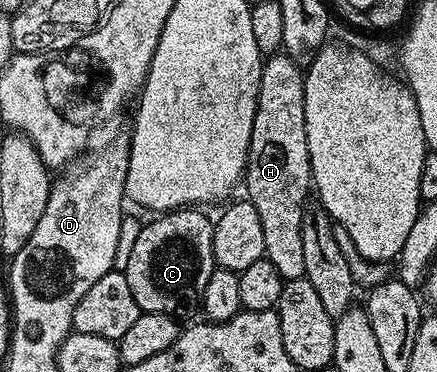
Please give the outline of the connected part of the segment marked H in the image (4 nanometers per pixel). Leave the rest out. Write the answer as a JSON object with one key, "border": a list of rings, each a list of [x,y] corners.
{"border":[[[285,52],[271,54],[263,61],[244,175],[244,187],[250,193],[248,200],[260,212],[264,228],[264,256],[286,282],[306,276],[302,221],[308,205],[306,197],[312,194],[312,179],[304,120],[305,83],[300,62]]]}

